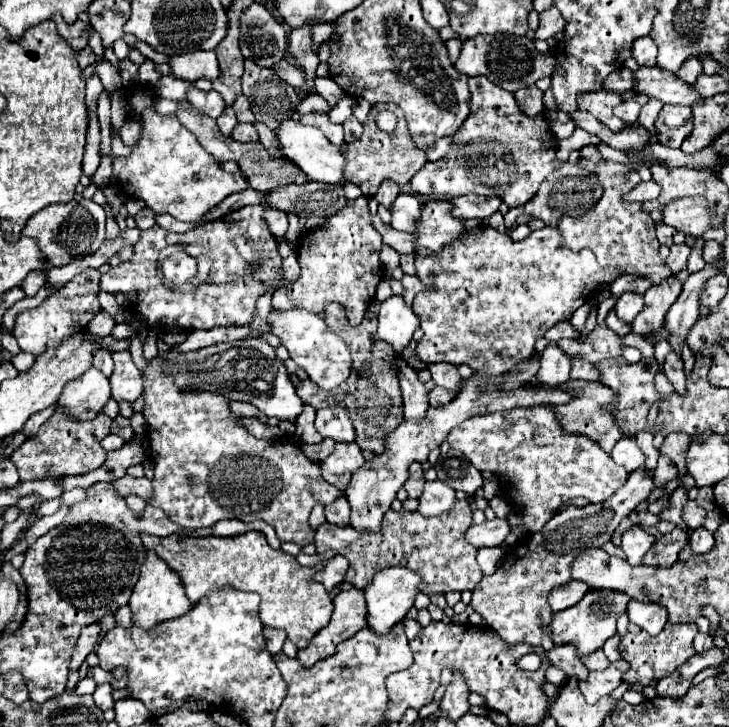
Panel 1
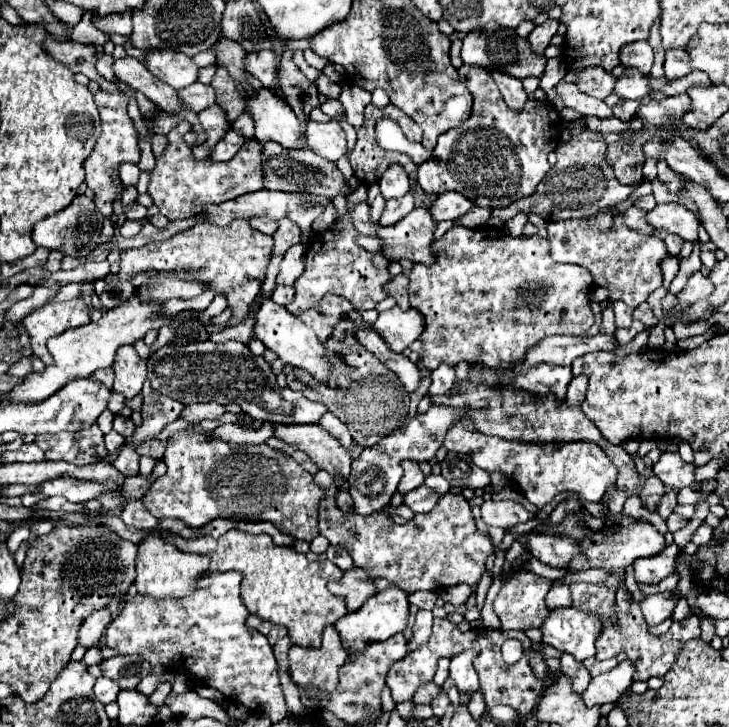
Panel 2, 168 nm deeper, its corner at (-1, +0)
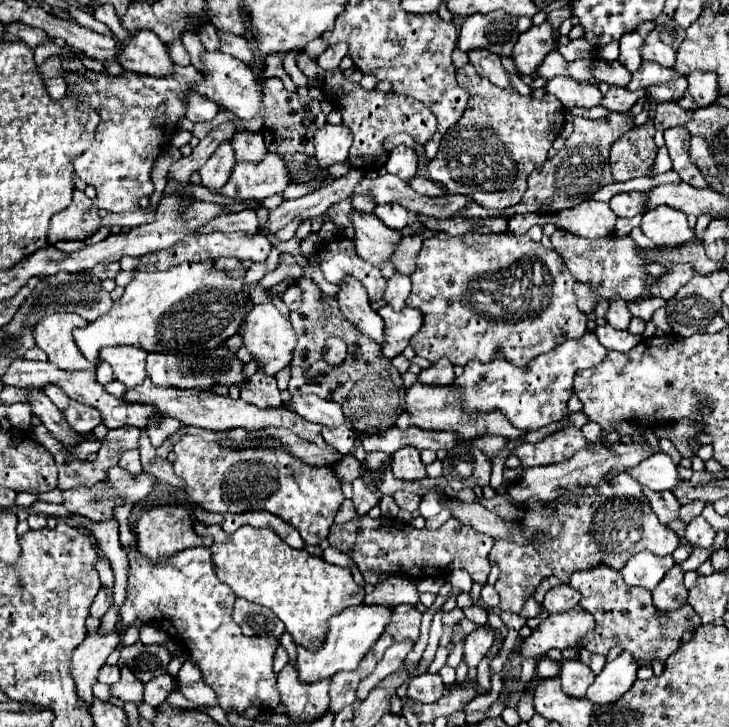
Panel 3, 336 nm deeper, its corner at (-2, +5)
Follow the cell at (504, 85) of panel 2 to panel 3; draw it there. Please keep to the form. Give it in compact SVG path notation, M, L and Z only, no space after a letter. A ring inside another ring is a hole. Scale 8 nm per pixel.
M475 49L475 53L467 53L469 55L469 63L475 65L477 73L487 77L491 83L495 83L497 87L511 87L509 77L501 65L501 59L495 57L495 53L487 53L487 49Z

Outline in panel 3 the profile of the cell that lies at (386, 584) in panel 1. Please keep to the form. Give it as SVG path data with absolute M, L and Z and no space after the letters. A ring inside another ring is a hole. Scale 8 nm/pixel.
M355 605L331 617L329 633L323 647L319 647L313 653L305 653L305 649L297 647L297 671L301 681L315 683L315 681L333 677L339 671L357 669L359 661L365 657L365 653L377 643L377 639L385 631L389 619L391 619L391 607L385 607L385 605Z

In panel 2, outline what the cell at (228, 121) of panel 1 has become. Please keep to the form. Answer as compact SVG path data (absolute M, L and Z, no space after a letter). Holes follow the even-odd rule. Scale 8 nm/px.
M218 104L202 110L198 114L198 120L206 132L206 141L193 148L193 154L196 160L203 160L208 158L209 152L216 146L216 142L220 142L222 136L228 132L230 124L226 122L226 110L222 110Z

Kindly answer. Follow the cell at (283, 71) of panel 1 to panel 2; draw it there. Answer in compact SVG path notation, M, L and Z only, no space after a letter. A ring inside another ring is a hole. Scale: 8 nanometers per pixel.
M262 50L256 54L246 54L246 70L258 78L266 88L278 86L278 58L272 50Z

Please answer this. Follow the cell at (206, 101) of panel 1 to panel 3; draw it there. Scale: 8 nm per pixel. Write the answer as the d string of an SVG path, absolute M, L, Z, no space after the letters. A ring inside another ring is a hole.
M175 65L167 77L137 75L131 71L115 77L91 69L85 73L69 71L65 75L67 93L79 93L79 97L83 97L83 101L87 101L87 105L91 105L91 109L101 117L91 147L73 161L77 177L95 187L97 195L93 201L99 209L107 209L111 213L141 209L139 199L153 193L153 163L163 149L171 145L171 137L175 133L167 129L173 129L185 115L183 97L191 91L189 83L199 77L201 73L193 65Z

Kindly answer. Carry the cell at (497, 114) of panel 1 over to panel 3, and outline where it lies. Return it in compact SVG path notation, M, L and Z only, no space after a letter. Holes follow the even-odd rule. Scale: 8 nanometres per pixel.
M471 63L457 69L457 81L467 89L469 105L461 121L443 135L439 153L429 161L427 173L451 193L469 195L483 207L507 209L517 205L527 189L527 177L547 159L547 151L563 131L565 109L551 95L535 99L519 95L515 89L499 89L477 75Z

